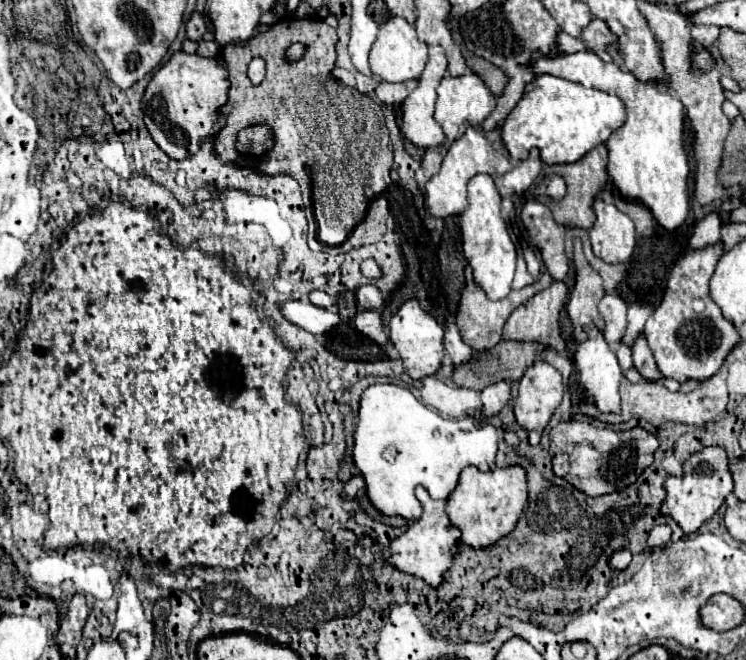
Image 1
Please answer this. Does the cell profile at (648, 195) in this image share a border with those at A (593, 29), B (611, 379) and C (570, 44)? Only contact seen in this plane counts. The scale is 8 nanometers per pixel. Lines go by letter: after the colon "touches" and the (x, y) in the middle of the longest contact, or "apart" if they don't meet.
A: touches (598, 55)
B: apart
C: touches (571, 53)

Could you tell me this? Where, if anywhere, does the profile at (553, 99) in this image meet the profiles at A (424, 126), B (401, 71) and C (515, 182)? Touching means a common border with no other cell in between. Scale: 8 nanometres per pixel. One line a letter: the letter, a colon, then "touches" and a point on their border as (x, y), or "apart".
A: apart
B: apart
C: touches (529, 153)

